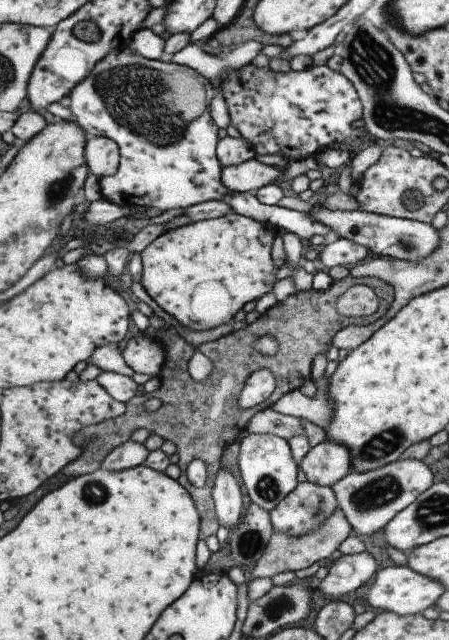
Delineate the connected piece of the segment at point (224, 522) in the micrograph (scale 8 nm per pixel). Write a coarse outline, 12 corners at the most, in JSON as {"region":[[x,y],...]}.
{"region":[[225,468],[214,476],[211,499],[218,526],[241,520],[243,496]]}

